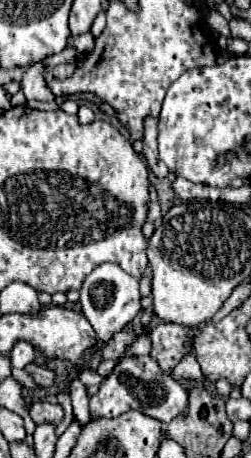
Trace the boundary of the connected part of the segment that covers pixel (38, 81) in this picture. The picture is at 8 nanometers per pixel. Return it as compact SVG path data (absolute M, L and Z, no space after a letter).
M37 62L37 64L31 64L27 70L25 70L25 76L21 80L21 90L25 94L27 100L55 100L53 92L49 90L47 82L45 82L45 76L43 72L47 70L45 62Z

